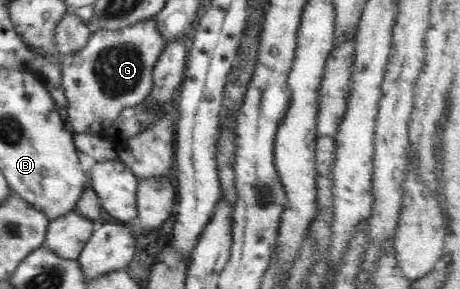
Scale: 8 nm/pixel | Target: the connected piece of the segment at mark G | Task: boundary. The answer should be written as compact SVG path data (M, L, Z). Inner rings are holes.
M151 18L117 30L99 28L80 51L62 56L62 87L74 132L97 134L111 126L121 110L145 101L153 88L153 68L166 46Z

